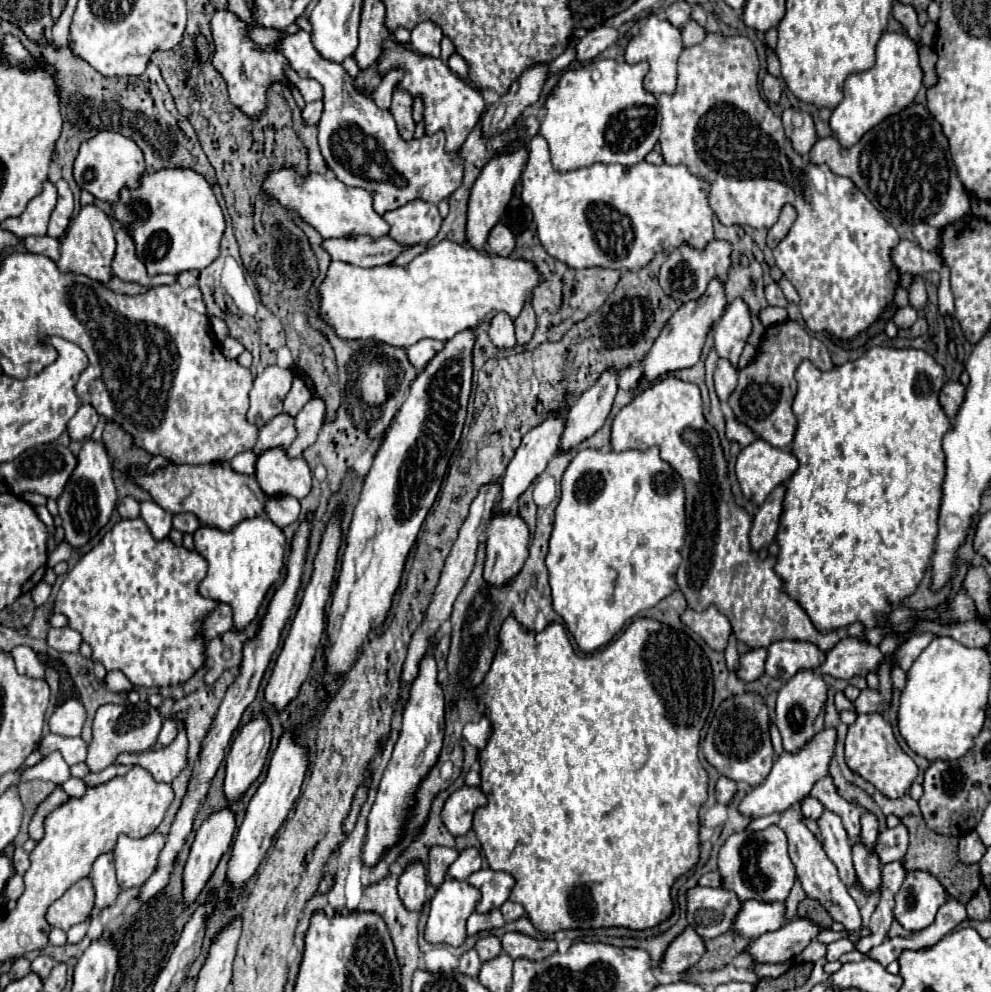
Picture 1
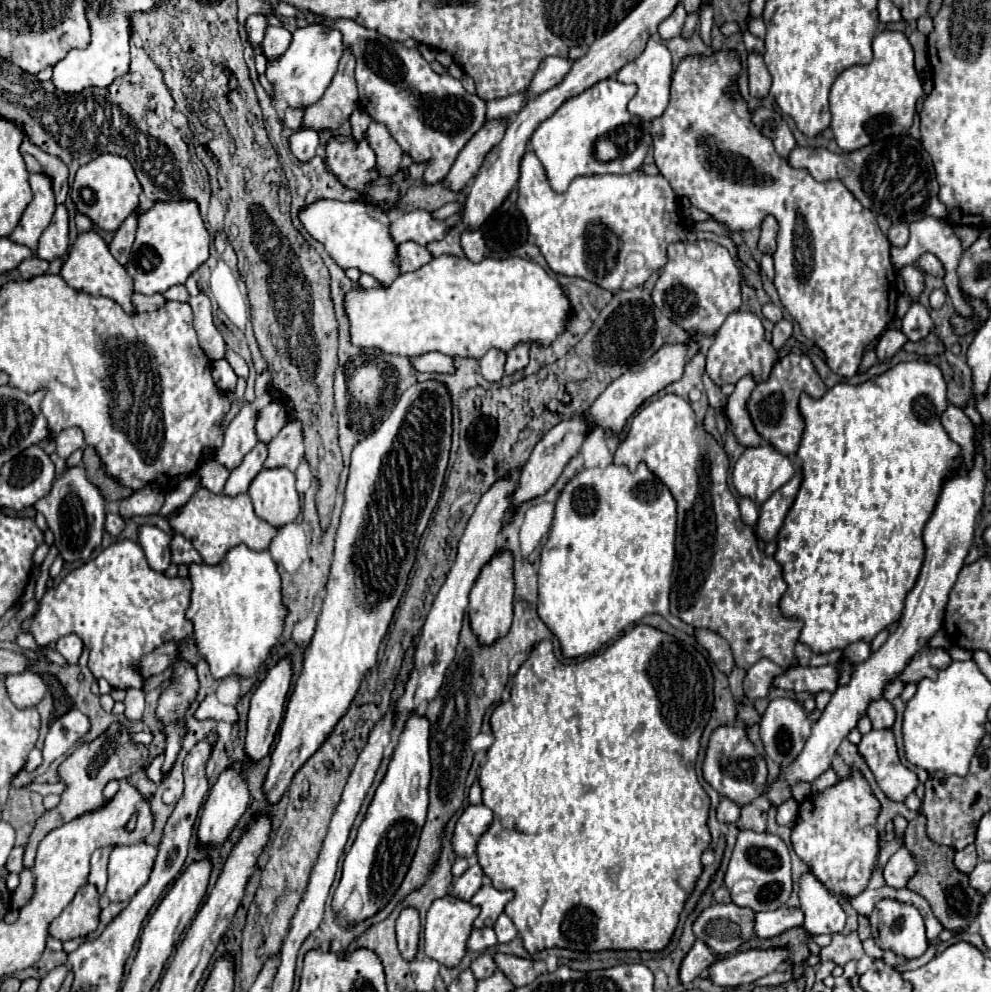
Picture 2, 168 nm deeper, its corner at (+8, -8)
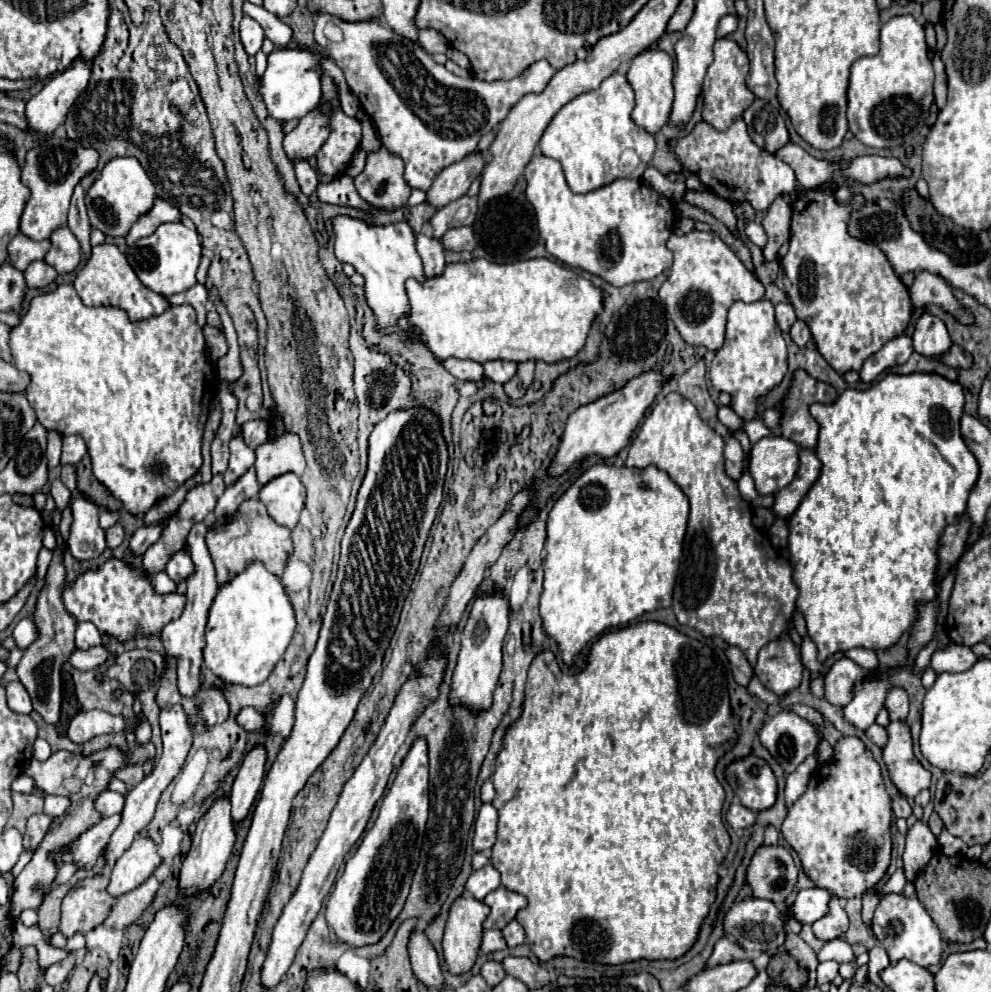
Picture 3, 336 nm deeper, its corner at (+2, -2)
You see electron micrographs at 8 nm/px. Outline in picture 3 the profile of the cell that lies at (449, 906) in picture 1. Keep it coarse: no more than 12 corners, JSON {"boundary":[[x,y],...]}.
{"boundary":[[450,905],[442,949],[452,975],[474,965],[488,905]]}

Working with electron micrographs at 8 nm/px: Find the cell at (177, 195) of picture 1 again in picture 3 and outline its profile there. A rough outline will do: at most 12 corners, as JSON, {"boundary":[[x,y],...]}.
{"boundary":[[182,221],[128,247],[130,267],[168,297],[196,283],[202,243]]}

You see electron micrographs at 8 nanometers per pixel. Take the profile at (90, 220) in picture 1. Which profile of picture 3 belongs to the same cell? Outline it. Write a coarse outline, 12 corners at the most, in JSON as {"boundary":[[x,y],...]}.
{"boundary":[[116,245],[92,247],[74,289],[132,321],[170,307],[148,291]]}

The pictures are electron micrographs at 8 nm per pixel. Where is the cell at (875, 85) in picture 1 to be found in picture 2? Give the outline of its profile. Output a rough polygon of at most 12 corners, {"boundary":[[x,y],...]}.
{"boundary":[[882,31],[832,85],[836,143],[908,133],[924,97],[914,51]]}

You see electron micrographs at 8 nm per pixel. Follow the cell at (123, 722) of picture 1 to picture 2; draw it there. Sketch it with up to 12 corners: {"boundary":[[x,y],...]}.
{"boundary":[[114,723],[58,765],[62,801],[26,845],[32,869],[50,829],[104,805],[104,787],[144,767],[148,749]]}

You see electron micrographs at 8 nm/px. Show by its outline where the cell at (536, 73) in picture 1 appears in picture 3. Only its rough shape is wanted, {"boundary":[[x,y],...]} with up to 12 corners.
{"boundary":[[472,151],[436,177],[428,203],[444,207],[466,195],[484,169]]}

